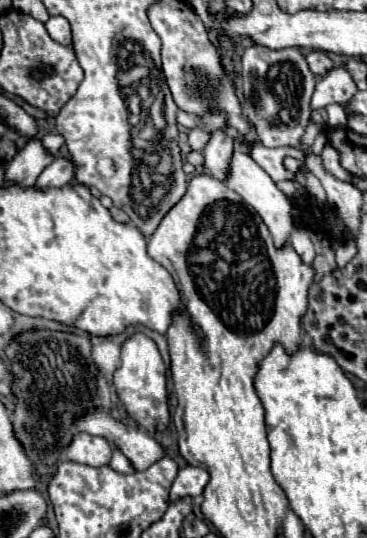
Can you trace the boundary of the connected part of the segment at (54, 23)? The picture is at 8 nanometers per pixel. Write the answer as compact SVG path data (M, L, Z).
M50 17L46 21L46 29L50 33L50 37L62 45L70 45L72 43L72 31L70 31L70 23L66 17Z

